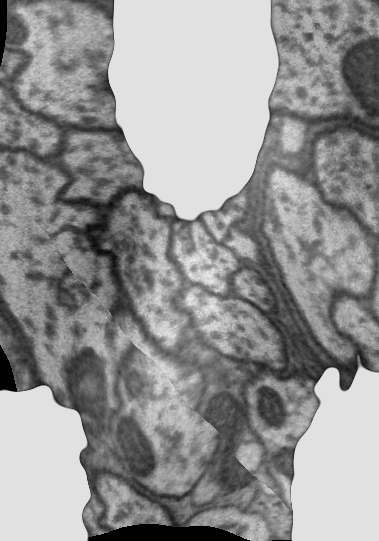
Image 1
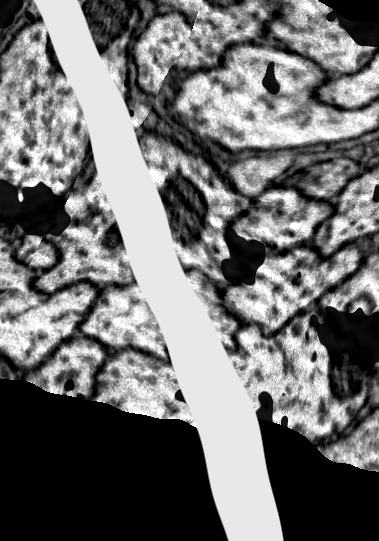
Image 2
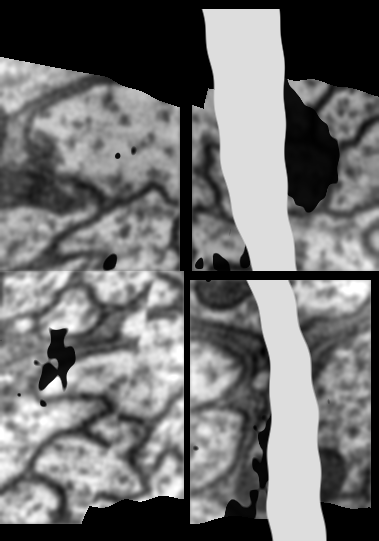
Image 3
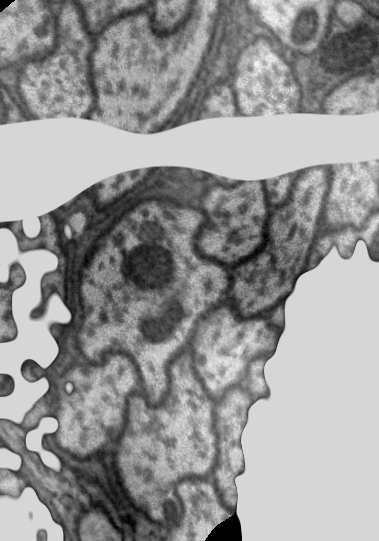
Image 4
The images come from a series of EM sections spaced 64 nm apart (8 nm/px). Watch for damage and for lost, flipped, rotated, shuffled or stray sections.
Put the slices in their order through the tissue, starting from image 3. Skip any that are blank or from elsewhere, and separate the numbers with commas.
3, 2, 1, 4

